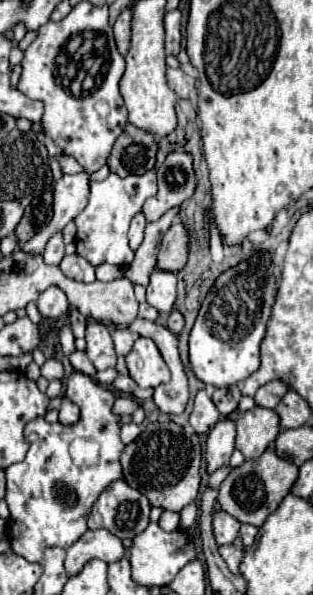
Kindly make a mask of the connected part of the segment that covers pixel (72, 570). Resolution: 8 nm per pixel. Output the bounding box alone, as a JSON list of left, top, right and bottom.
[65,530,125,576]

